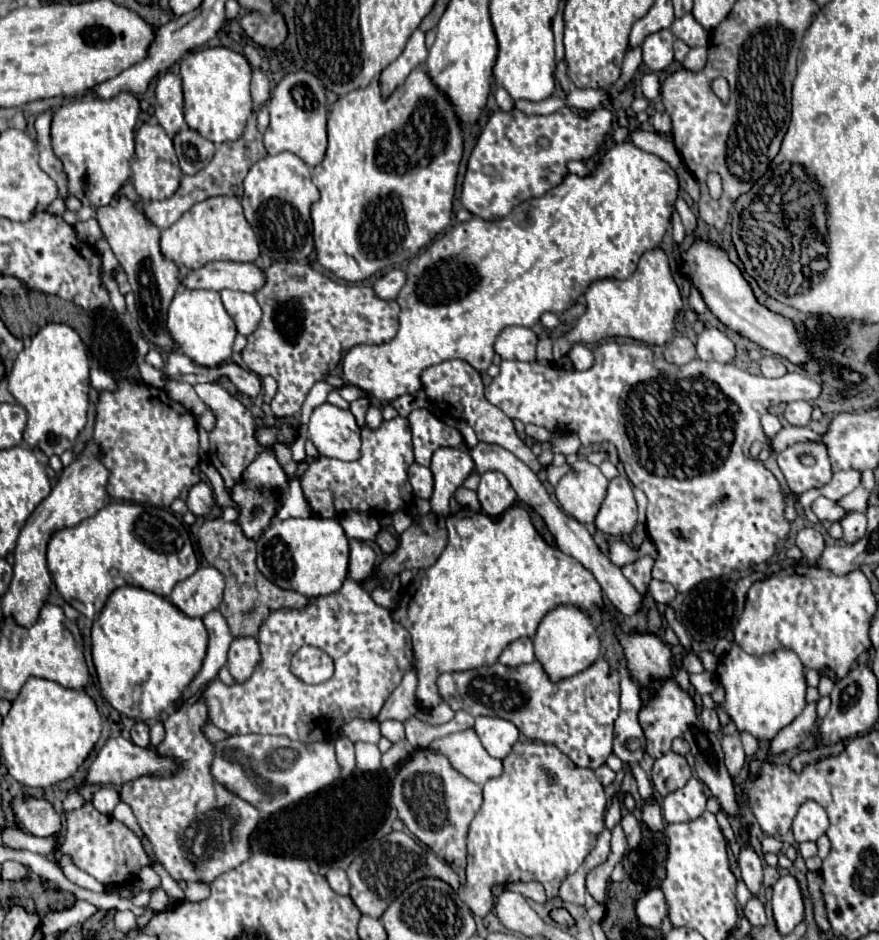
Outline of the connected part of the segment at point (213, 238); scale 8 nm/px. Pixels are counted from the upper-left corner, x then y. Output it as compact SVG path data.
M216 196L194 204L176 224L162 232L160 248L166 258L192 270L202 268L214 260L254 262L260 254L256 234L244 218L240 200L234 196Z

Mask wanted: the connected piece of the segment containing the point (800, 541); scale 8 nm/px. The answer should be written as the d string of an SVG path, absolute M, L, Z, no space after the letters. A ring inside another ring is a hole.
M804 528L796 536L796 546L802 552L800 562L808 564L808 566L816 566L816 560L820 558L820 552L824 550L824 538L820 532L816 532L812 528Z

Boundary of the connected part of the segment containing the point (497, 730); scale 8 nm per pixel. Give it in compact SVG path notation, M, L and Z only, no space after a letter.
M478 716L474 724L474 732L482 740L486 752L500 760L508 756L508 752L512 752L512 746L520 736L518 728L510 720L492 718L492 716Z

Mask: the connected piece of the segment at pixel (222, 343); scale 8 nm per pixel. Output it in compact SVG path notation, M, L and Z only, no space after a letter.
M184 290L176 292L166 316L166 328L178 348L200 366L218 366L226 362L232 354L232 344L236 338L234 320L222 306L220 294L212 290Z

